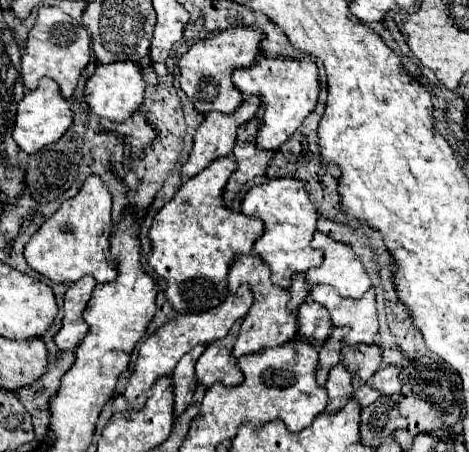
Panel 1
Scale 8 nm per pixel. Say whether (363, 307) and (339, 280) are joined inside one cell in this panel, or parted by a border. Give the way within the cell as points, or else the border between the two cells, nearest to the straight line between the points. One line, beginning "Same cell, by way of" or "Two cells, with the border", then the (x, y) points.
Two cells, with the border (309, 293), (312, 293), (316, 286), (328, 285), (336, 290), (342, 298), (358, 300), (372, 287)

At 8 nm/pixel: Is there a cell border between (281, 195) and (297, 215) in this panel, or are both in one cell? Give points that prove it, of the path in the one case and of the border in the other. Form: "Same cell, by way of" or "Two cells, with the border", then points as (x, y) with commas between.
Same cell, by way of (294, 201)

